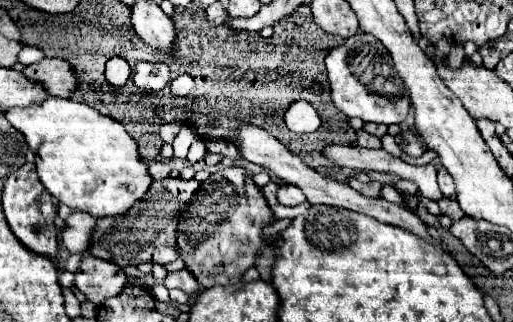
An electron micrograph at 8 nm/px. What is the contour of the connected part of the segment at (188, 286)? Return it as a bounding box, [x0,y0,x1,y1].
[163,270,199,294]

